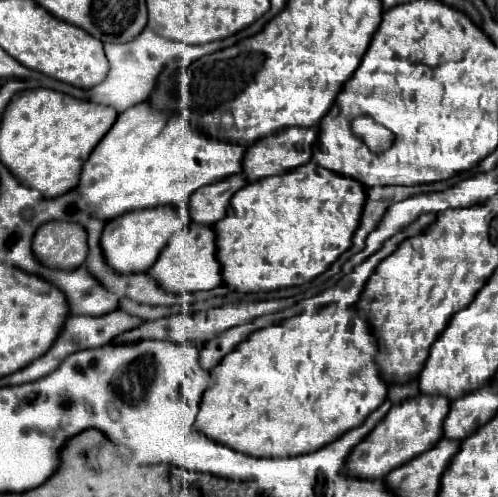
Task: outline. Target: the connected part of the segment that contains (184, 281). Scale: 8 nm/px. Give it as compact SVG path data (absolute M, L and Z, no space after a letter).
M190 224L182 232L172 234L170 242L162 248L158 260L146 274L152 280L158 280L166 292L174 294L188 294L198 290L212 290L222 284L220 278L220 264L216 260L216 244L214 244L214 230L202 224Z

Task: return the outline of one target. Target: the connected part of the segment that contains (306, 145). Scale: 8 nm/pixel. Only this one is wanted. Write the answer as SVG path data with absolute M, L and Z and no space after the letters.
M288 128L286 132L278 132L274 136L260 138L246 150L246 154L242 158L242 176L248 182L256 182L260 178L284 174L288 170L294 170L294 168L310 162L312 144L316 142L316 136L318 136L318 128Z

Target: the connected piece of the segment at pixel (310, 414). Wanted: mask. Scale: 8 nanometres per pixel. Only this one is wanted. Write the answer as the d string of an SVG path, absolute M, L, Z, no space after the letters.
M350 306L346 310L340 310L340 312L336 312L332 308L320 308L312 314L300 314L300 316L284 320L282 324L256 330L244 342L240 342L230 354L226 354L216 368L210 370L212 384L208 386L208 390L202 396L202 408L208 412L208 416L198 422L198 430L204 436L208 436L210 440L214 440L222 446L228 446L232 450L238 450L242 454L250 454L254 458L288 458L288 456L300 456L300 454L306 454L306 452L314 452L322 446L334 442L336 438L340 438L346 430L360 426L366 420L366 416L370 412L374 412L386 400L388 386L380 378L376 358L378 358L376 338L370 334L370 326L366 324L366 320L362 320L362 314L354 306Z

